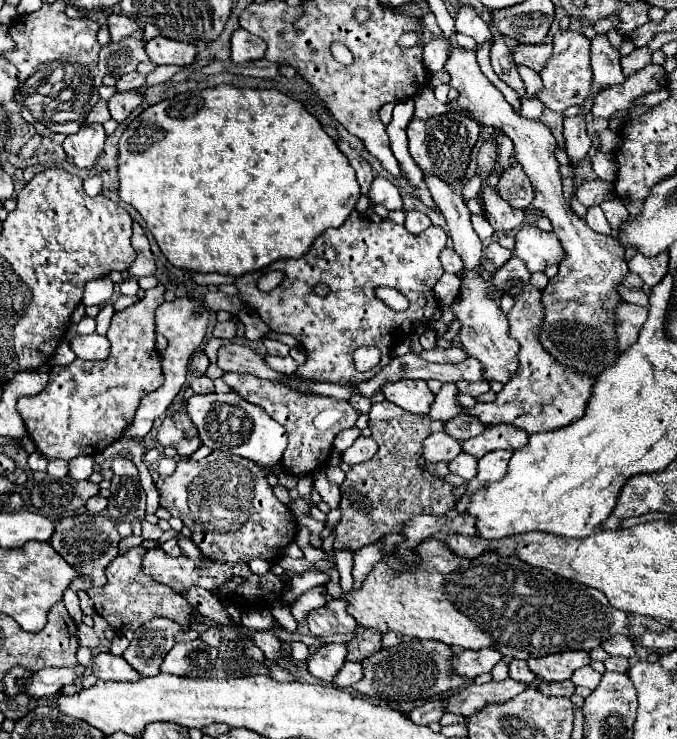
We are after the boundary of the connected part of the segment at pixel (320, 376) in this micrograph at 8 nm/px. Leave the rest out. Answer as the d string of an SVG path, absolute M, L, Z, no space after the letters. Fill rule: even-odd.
M353 212L343 226L323 232L301 258L285 258L271 262L265 270L283 270L283 282L271 292L257 288L257 278L263 270L237 278L239 298L253 308L261 320L281 334L291 334L299 340L307 360L297 368L305 380L341 382L343 364L353 364L353 350L359 346L377 346L381 350L379 364L389 364L393 340L409 334L417 324L427 322L437 308L433 284L441 278L443 266L439 252L445 248L447 234L439 226L431 226L421 234L407 232L405 226L393 220L373 222ZM325 282L329 294L325 298L313 292L313 286ZM377 286L391 286L409 298L405 312L395 312L375 298Z

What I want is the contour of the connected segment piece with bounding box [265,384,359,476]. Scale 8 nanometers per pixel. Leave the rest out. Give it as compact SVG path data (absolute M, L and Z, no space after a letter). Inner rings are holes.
M285 386L285 396L277 398L281 402L275 404L267 404L265 410L269 412L269 416L273 420L277 420L289 436L289 446L283 454L283 468L295 476L301 474L311 474L319 468L325 466L325 462L329 460L329 452L333 448L333 440L337 436L337 432L345 430L345 428L353 428L359 412L345 400L337 400L331 396L319 396L319 394L305 394L299 390L293 390L289 386Z

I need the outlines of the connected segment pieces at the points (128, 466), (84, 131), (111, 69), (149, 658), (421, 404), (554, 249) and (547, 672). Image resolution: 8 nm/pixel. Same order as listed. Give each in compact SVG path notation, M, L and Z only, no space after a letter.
M115 458L111 462L113 480L111 480L111 498L107 514L115 522L129 522L133 534L141 536L141 518L145 516L145 492L139 486L137 466L129 458Z
M83 124L77 134L71 134L63 140L67 160L79 168L95 166L97 156L103 152L103 142L107 134L101 124Z
M139 28L131 36L119 40L119 42L109 42L107 46L101 46L99 50L99 70L103 76L123 76L127 72L135 72L137 64L147 60L145 52L145 30Z
M149 620L147 624L143 624L143 628L139 628L139 632L135 632L135 638L125 650L123 658L141 676L157 676L163 658L175 644L173 636L179 630L179 624L175 624L173 620Z
M423 380L385 382L381 386L381 394L385 396L385 400L397 404L411 414L427 414L435 400L431 390L427 388L427 382Z
M531 224L523 226L515 238L517 246L513 254L525 262L531 274L543 272L547 266L559 264L565 258L565 250L553 232L543 232Z
M575 650L575 652L561 652L561 654L551 654L551 656L543 656L543 658L529 658L529 670L545 682L561 682L561 680L569 680L571 674L577 668L583 668L591 662L589 654L583 650Z

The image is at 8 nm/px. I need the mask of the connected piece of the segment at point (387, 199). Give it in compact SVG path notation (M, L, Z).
M375 176L373 178L367 196L371 198L371 202L381 204L387 210L401 210L403 208L403 202L401 202L401 196L399 196L397 186L393 182L385 180L383 176Z

